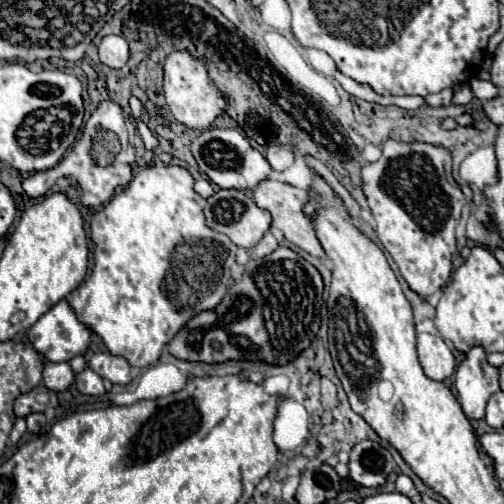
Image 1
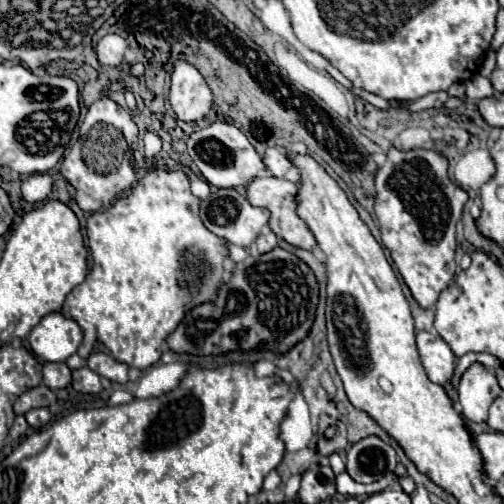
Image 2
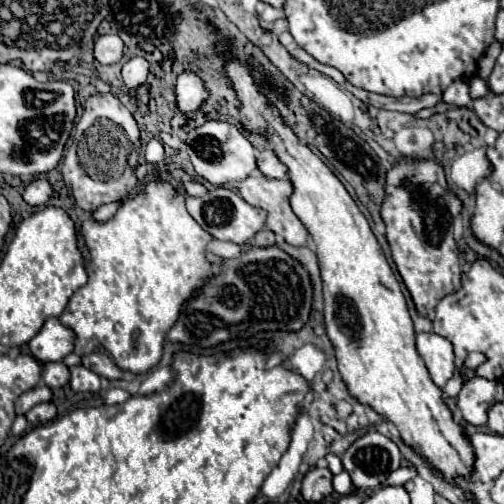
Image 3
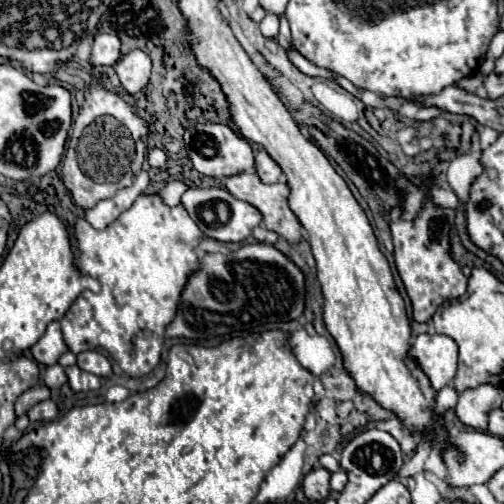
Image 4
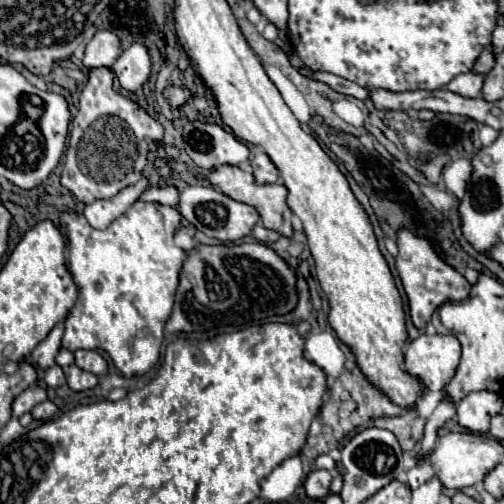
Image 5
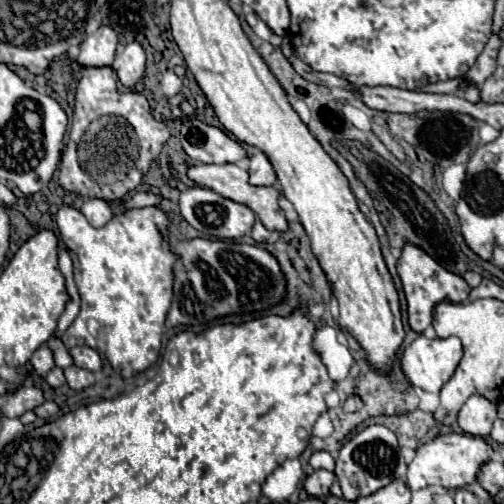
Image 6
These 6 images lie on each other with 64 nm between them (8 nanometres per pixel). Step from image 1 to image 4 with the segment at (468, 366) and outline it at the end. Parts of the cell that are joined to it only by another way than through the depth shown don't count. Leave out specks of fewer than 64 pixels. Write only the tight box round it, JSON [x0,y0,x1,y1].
[456,384,502,430]

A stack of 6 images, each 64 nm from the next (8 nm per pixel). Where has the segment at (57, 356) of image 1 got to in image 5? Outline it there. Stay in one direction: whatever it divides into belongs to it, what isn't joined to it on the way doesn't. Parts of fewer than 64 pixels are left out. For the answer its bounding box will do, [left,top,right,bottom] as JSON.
[32,322,64,370]

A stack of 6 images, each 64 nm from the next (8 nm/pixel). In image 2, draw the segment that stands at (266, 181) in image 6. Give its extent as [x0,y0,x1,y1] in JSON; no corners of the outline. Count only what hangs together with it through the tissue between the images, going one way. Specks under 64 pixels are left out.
[262,148,292,178]

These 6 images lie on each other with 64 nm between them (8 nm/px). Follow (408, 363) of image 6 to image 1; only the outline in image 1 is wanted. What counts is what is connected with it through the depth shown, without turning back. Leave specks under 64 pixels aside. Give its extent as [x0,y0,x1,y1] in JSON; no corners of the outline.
[418,334,456,382]

